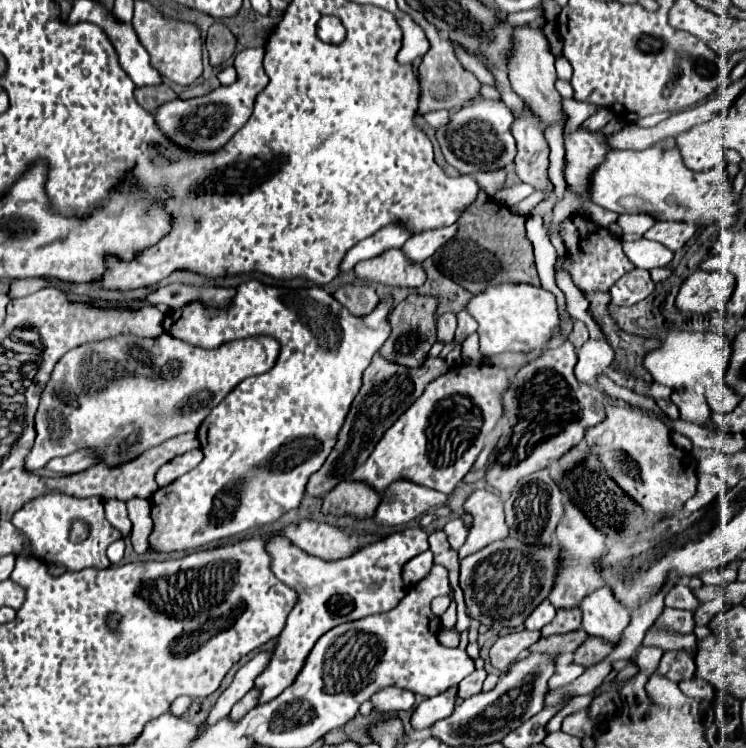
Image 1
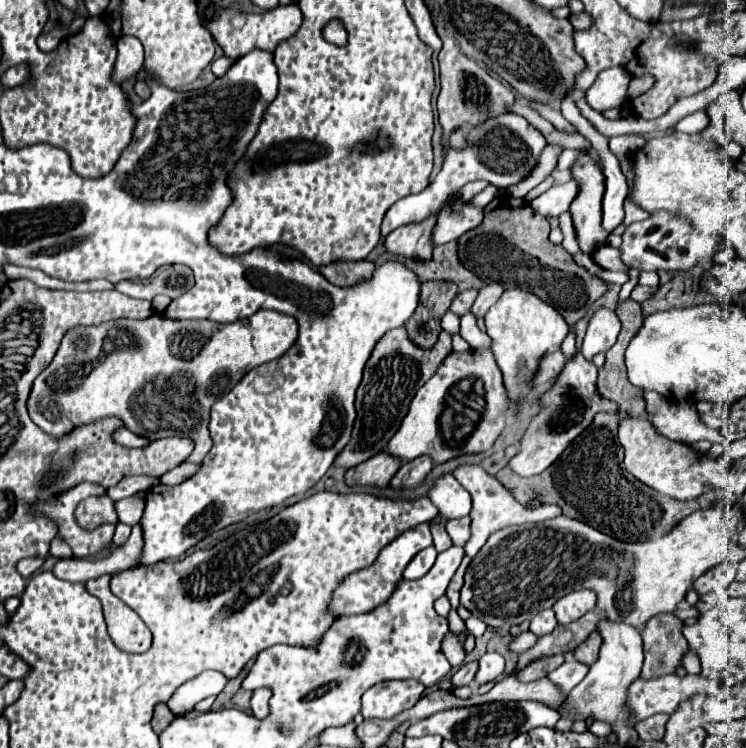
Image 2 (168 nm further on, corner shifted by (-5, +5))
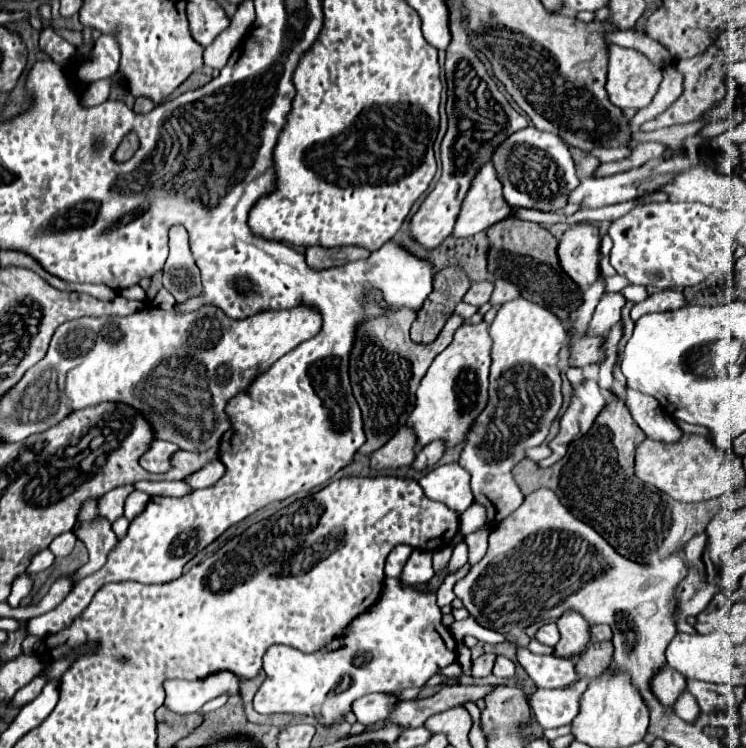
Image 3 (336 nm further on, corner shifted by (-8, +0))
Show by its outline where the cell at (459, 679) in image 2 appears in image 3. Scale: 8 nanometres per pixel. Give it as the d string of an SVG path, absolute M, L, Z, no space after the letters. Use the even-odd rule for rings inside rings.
M482 654L480 658L472 660L472 676L474 678L482 678L482 676L492 674L494 660L496 660L496 654Z

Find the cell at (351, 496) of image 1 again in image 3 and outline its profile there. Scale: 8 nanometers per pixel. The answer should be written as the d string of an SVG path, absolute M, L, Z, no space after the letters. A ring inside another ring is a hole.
M402 426L380 450L370 456L372 468L400 468L412 464L416 458L416 436L410 426Z

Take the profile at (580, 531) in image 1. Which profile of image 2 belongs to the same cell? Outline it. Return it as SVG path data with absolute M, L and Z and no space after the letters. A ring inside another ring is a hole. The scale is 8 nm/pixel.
M583 589L583 591L573 591L565 597L561 597L555 605L553 605L553 611L557 615L557 621L559 623L571 623L579 617L583 617L583 613L595 609L597 605L597 597L591 589Z

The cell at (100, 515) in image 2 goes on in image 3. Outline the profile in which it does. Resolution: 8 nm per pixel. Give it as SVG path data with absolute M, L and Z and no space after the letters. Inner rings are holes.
M128 484L128 486L120 486L120 488L108 492L106 496L102 496L98 502L98 514L108 518L110 522L120 518L124 514L124 500L132 490L134 490L134 486Z

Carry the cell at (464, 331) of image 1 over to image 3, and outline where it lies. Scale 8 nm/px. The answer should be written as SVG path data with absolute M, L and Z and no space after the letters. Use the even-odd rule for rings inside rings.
M498 278L498 280L496 280L496 290L494 290L490 302L496 306L496 304L510 302L510 300L514 300L514 298L518 298L518 296L520 296L518 286L514 286L512 282L508 282L508 280L504 280L504 278Z

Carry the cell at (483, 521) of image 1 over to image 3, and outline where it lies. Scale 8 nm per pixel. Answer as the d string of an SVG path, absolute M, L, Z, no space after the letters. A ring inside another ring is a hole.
M524 298L506 302L498 310L494 322L490 324L490 336L494 346L488 404L472 424L472 432L466 434L460 454L460 466L464 466L472 476L474 500L484 504L488 510L486 526L464 538L470 550L470 564L484 558L490 530L512 514L524 500L512 478L512 468L526 458L528 448L540 446L546 440L550 426L560 412L562 380L558 352L568 338L562 322L550 310L544 310Z

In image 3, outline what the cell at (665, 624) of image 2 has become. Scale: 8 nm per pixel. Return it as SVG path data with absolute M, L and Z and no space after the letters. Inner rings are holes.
M664 666L654 678L652 678L652 692L656 694L656 698L666 704L666 706L674 706L674 702L678 700L678 696L686 690L686 678L682 678L676 670Z

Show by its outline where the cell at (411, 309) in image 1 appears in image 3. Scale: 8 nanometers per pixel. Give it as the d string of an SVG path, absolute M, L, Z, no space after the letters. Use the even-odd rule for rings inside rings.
M448 266L434 276L434 290L426 298L424 306L410 328L410 338L418 344L430 344L440 334L442 326L454 312L456 304L470 288L470 278L458 266Z

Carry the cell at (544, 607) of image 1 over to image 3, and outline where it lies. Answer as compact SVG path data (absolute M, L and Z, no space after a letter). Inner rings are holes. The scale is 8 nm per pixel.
M554 622L544 624L544 626L536 632L536 640L542 642L542 644L548 644L548 646L556 646L558 640L560 640L560 634L558 634L556 624L554 624Z

